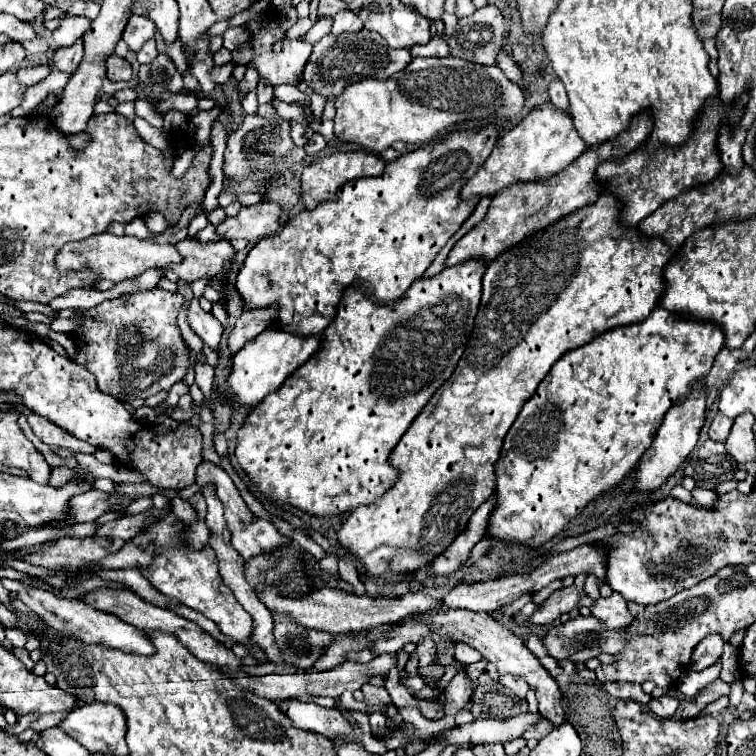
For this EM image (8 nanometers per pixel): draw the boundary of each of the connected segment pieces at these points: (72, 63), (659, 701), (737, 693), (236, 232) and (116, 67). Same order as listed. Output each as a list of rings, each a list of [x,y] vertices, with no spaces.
[[[80,37],[80,39],[74,41],[74,45],[70,45],[70,47],[60,47],[60,49],[56,51],[52,63],[54,63],[54,67],[56,67],[58,71],[68,71],[68,73],[72,73],[72,71],[78,67],[78,63],[82,61],[82,53],[84,53],[84,49],[82,49],[82,37]]]
[[[662,695],[662,697],[656,697],[648,703],[650,711],[656,715],[656,717],[664,717],[664,719],[670,719],[674,717],[674,713],[678,711],[678,701],[674,697],[668,697],[668,695]]]
[[[736,680],[730,685],[729,701],[730,704],[737,707],[741,700],[743,693],[745,692],[741,680]]]
[[[260,201],[250,207],[242,207],[238,215],[226,217],[220,225],[216,225],[216,233],[226,241],[230,239],[248,239],[260,241],[262,237],[274,235],[278,231],[280,207],[270,201]]]
[[[108,57],[106,59],[106,75],[110,81],[128,81],[132,77],[132,67],[122,57]]]

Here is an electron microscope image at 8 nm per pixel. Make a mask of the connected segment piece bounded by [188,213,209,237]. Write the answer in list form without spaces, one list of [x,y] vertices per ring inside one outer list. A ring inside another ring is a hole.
[[[198,213],[198,215],[190,221],[190,225],[188,225],[188,235],[194,237],[194,235],[196,235],[200,229],[204,229],[208,223],[209,220],[207,216],[204,215],[204,213]]]

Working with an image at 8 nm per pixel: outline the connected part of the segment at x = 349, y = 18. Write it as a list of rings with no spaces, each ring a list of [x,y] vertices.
[[[340,11],[334,17],[334,25],[332,25],[332,33],[358,33],[358,29],[362,29],[362,21],[352,13],[352,11]]]

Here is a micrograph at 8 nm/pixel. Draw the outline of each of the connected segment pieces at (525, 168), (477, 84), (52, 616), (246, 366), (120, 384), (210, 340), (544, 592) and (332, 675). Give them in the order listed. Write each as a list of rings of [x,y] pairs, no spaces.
[[[544,103],[530,111],[514,129],[504,133],[486,163],[478,169],[478,173],[462,187],[460,197],[494,197],[502,189],[514,185],[514,183],[530,183],[540,179],[550,179],[552,175],[558,175],[566,165],[570,165],[582,151],[586,149],[586,143],[578,137],[570,115],[556,109],[552,103]]]
[[[414,57],[404,71],[394,73],[388,81],[362,79],[346,87],[336,99],[334,125],[342,141],[356,143],[370,153],[380,153],[394,141],[412,145],[430,143],[464,121],[510,121],[522,109],[522,89],[498,65],[474,65],[460,57]]]
[[[2,579],[2,585],[10,593],[16,593],[16,599],[20,599],[28,609],[36,611],[50,627],[54,627],[58,633],[62,633],[66,637],[76,637],[76,639],[82,639],[84,643],[104,643],[104,645],[110,645],[110,647],[126,651],[126,653],[140,653],[140,655],[152,655],[154,653],[154,645],[150,643],[150,639],[144,631],[140,631],[134,625],[114,617],[112,613],[94,609],[92,605],[86,605],[80,599],[64,599],[50,589],[28,587],[22,581]]]
[[[268,327],[266,331],[262,331],[254,341],[246,343],[232,357],[232,371],[228,375],[228,387],[232,389],[236,401],[242,407],[256,407],[258,403],[262,403],[266,395],[280,389],[282,383],[318,351],[318,343],[320,343],[320,335],[302,339],[282,329],[274,329],[274,327]]]
[[[154,287],[150,291],[134,291],[116,299],[108,299],[92,309],[78,309],[72,317],[78,327],[74,329],[74,333],[70,333],[72,339],[78,343],[78,353],[74,361],[96,375],[100,391],[114,395],[118,401],[146,399],[150,395],[156,395],[158,391],[168,391],[174,383],[182,381],[192,365],[190,349],[184,343],[184,337],[176,323],[182,303],[184,297],[180,293],[168,293]]]
[[[192,297],[188,305],[188,323],[206,345],[210,345],[212,349],[218,349],[218,343],[222,339],[222,325],[214,319],[214,315],[210,315],[200,307],[196,297]]]
[[[555,580],[546,587],[542,588],[540,591],[533,593],[533,602],[536,604],[541,604],[546,600],[554,591],[562,588],[563,580]]]
[[[388,653],[388,655],[378,655],[370,663],[356,663],[356,661],[344,661],[342,665],[336,665],[330,671],[308,671],[304,675],[264,675],[264,677],[238,677],[236,683],[242,689],[250,689],[258,697],[266,697],[272,701],[280,699],[290,699],[290,697],[304,697],[304,695],[326,695],[326,697],[340,697],[344,691],[358,691],[362,685],[370,681],[374,675],[388,675],[390,669],[398,665],[398,653]]]

